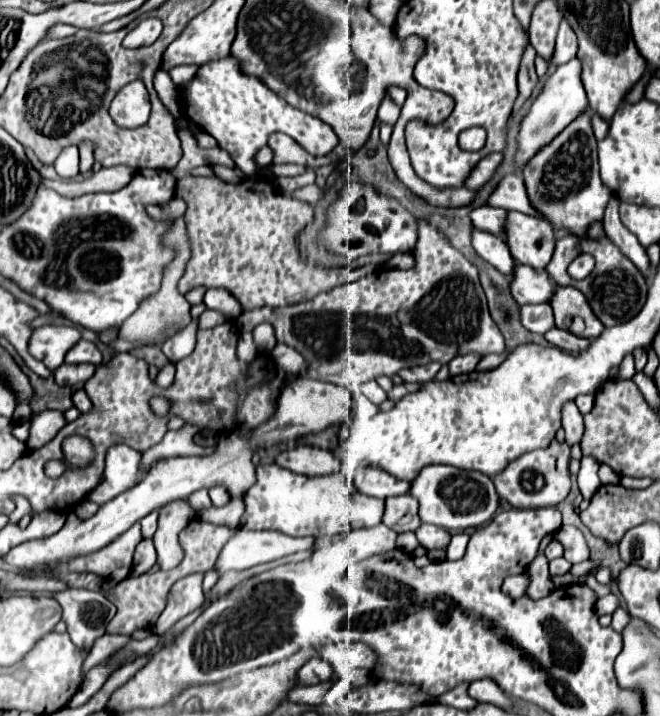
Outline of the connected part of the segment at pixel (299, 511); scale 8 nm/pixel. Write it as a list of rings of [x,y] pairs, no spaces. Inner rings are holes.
[[[276,463],[256,467],[256,483],[246,491],[244,507],[242,529],[276,529],[292,537],[340,535],[350,529],[374,527],[382,521],[384,513],[382,499],[358,493],[342,473],[314,479],[282,469]]]

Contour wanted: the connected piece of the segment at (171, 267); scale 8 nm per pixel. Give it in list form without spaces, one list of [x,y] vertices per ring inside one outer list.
[[[178,219],[172,227],[170,233],[166,233],[162,237],[166,247],[174,249],[174,259],[166,265],[166,271],[162,271],[162,287],[160,291],[156,291],[154,295],[150,295],[150,299],[146,299],[146,303],[142,303],[142,307],[138,307],[138,311],[134,315],[130,315],[130,319],[126,319],[126,323],[120,329],[122,339],[126,339],[128,343],[138,343],[138,345],[158,345],[158,339],[162,339],[162,335],[166,335],[166,329],[171,325],[176,325],[179,329],[184,329],[191,321],[190,308],[191,305],[185,296],[176,291],[176,283],[184,273],[186,261],[190,257],[190,249],[188,243],[184,241],[184,221]]]

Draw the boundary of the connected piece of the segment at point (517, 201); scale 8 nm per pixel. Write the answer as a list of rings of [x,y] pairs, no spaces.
[[[506,175],[496,185],[496,189],[492,191],[492,195],[488,197],[486,205],[500,207],[500,209],[506,209],[506,211],[520,211],[520,213],[538,217],[538,211],[534,211],[534,207],[528,201],[524,181],[518,175]]]

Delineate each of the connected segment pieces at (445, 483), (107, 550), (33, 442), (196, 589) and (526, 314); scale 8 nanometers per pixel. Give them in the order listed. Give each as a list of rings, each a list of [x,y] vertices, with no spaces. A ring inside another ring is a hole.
[[[450,465],[424,467],[410,483],[412,497],[418,499],[420,521],[432,523],[444,529],[464,531],[468,527],[480,527],[490,521],[498,509],[498,493],[488,475],[478,471],[464,471]]]
[[[136,523],[134,527],[130,527],[126,533],[122,533],[118,539],[114,539],[110,545],[102,547],[100,551],[78,559],[70,559],[68,571],[90,571],[106,581],[118,583],[128,577],[132,567],[132,555],[140,541],[142,541],[140,523]]]
[[[44,409],[40,413],[34,413],[30,419],[30,439],[28,439],[28,449],[40,449],[46,443],[58,435],[58,431],[66,425],[64,413],[62,411],[52,411]]]
[[[194,573],[188,575],[186,579],[178,579],[174,587],[170,587],[166,609],[158,617],[154,625],[154,633],[164,635],[164,631],[168,631],[180,617],[196,611],[202,605],[202,601],[204,601],[202,573]]]
[[[548,303],[522,305],[518,313],[520,313],[520,319],[522,319],[522,325],[532,333],[544,335],[548,329],[554,327],[554,315],[552,315]]]

